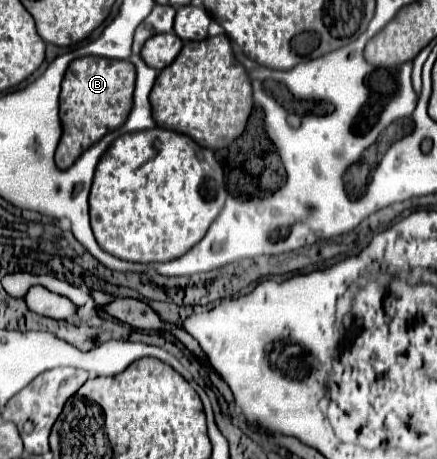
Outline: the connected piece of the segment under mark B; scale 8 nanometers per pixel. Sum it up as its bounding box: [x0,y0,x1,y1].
[56,56,136,170]

